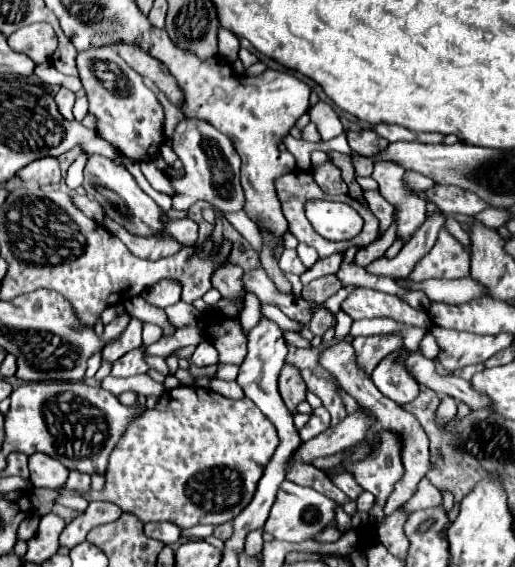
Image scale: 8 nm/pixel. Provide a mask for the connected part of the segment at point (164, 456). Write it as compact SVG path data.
M177 386L173 390L167 390L157 406L153 410L147 410L143 412L143 416L139 416L137 420L131 422L131 426L127 426L125 434L121 436L121 440L115 444L111 456L109 456L109 464L107 464L107 470L105 470L105 486L101 492L95 492L95 490L87 490L87 492L75 492L75 490L67 490L65 486L57 488L59 494L73 494L73 496L83 496L85 500L105 500L105 502L115 502L121 510L127 510L131 514L135 514L139 520L143 522L159 522L159 520L171 520L175 522L177 526L181 528L191 528L191 526L197 526L197 524L223 524L223 522L229 522L233 520L241 510L243 506L247 506L247 502L251 500L251 494L255 494L255 486L267 466L267 462L271 460L271 456L275 454L279 446L279 436L277 436L277 430L273 426L273 422L249 400L249 398L243 398L243 400L231 400L231 398L225 398L209 388L201 388L201 386Z

